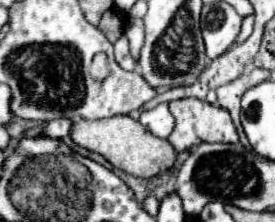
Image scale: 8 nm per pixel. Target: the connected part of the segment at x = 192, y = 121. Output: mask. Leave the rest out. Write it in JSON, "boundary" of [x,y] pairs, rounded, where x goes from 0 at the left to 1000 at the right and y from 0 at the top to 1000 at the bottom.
{"boundary":[[[662,441],[662,450],[625,450],[618,459],[618,505],[640,532],[640,577],[633,595],[611,613],[611,640],[625,649],[625,667],[640,685],[669,685],[691,676],[698,658],[720,658],[727,640],[865,640],[865,604],[858,577],[844,559],[844,532],[829,514],[829,495],[735,459],[720,441]]]}

